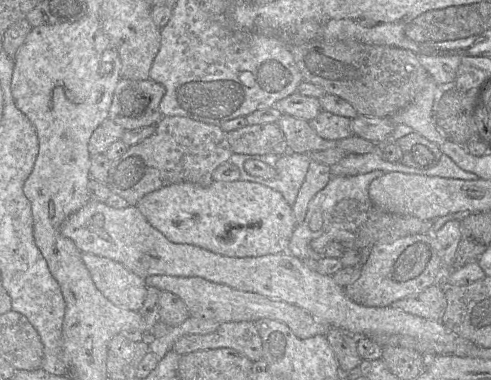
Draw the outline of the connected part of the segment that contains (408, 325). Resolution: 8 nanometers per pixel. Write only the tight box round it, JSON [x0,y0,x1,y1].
[60,200,460,356]

